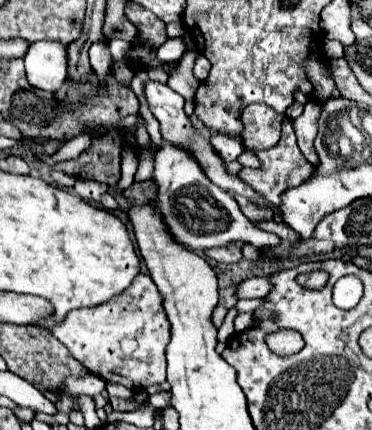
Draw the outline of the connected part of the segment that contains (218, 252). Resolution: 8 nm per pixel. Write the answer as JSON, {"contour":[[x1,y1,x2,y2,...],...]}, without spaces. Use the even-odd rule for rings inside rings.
{"contour":[[233,243,229,245,227,249,205,249,203,253,209,257,209,259,215,259,215,261,221,261,221,263,235,263,241,259,241,249,243,243],[231,247,237,247,237,249,231,249]]}

